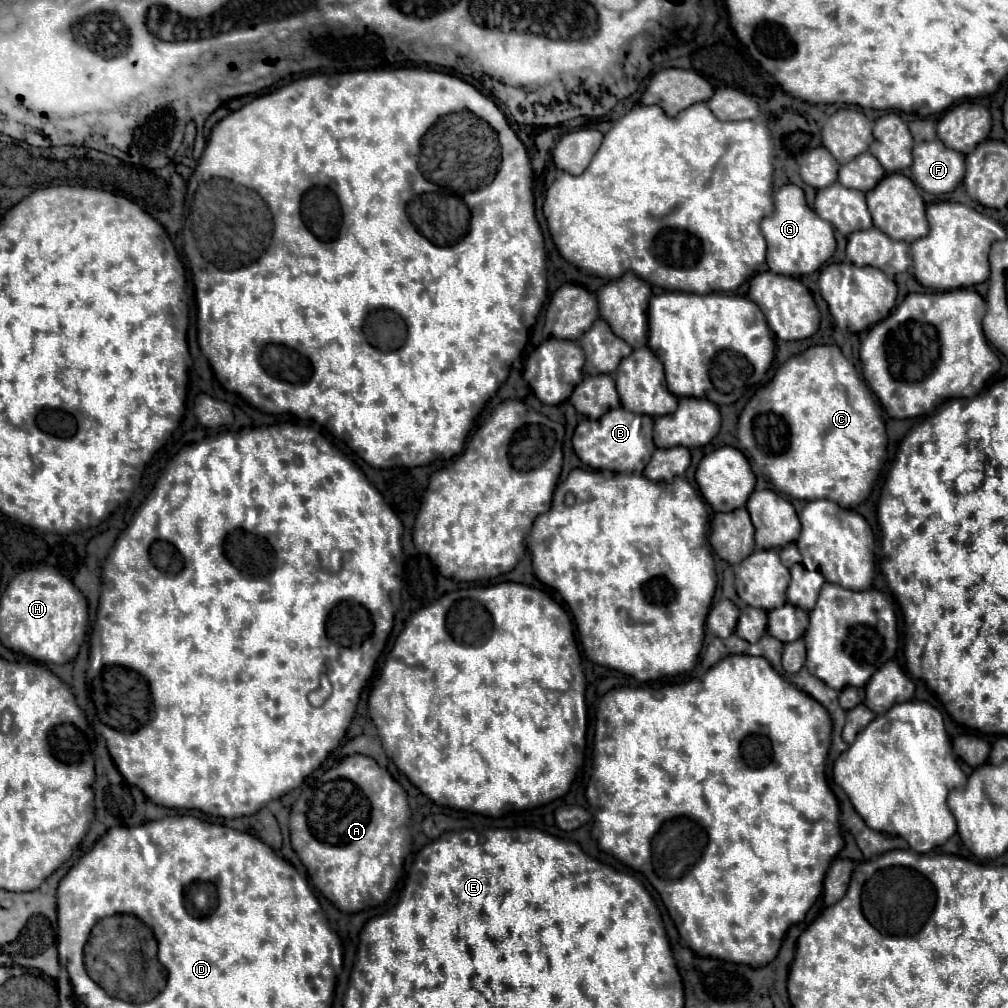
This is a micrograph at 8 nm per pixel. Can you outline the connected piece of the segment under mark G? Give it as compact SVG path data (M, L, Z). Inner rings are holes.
M795 184L781 186L775 194L775 214L761 222L761 232L767 242L767 266L775 274L805 276L819 270L835 252L835 232L831 224L819 218L805 200L805 192Z

